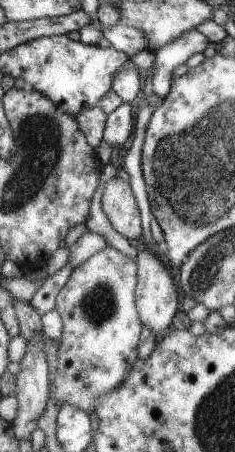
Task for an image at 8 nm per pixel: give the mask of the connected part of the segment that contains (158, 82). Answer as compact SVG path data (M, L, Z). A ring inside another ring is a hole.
M193 29L183 32L175 40L153 52L152 92L156 96L156 103L160 103L169 92L171 69L183 64L192 54L203 52L207 44L209 44L207 38Z

